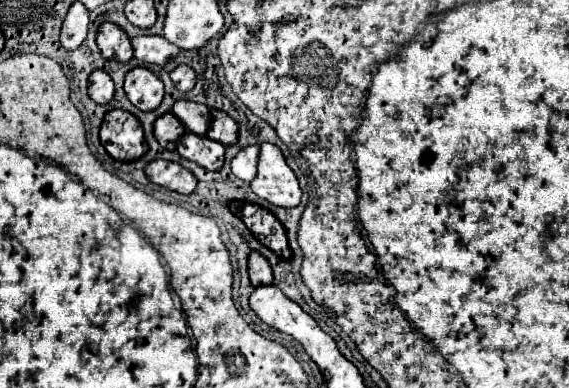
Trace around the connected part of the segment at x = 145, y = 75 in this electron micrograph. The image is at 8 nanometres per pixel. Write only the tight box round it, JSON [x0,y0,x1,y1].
[124,68,164,110]

